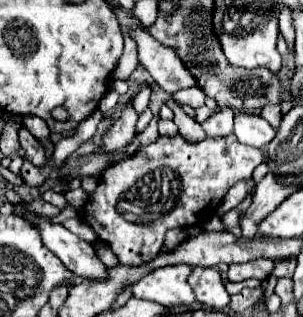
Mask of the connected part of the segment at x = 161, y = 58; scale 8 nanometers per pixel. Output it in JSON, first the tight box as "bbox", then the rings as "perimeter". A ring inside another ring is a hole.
{"bbox":[133,29,197,95],"perimeter":[[[143,29],[133,31],[133,39],[137,41],[141,65],[151,73],[151,77],[157,81],[157,85],[161,89],[165,89],[167,93],[173,95],[179,89],[197,85],[197,81],[193,81],[193,75],[189,73],[189,69],[185,69],[185,63],[177,57],[175,49],[169,49],[169,47],[157,43]]]}

